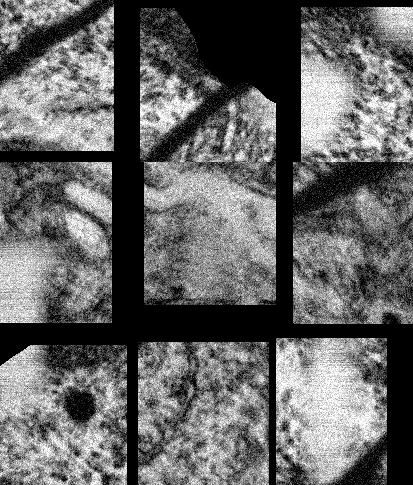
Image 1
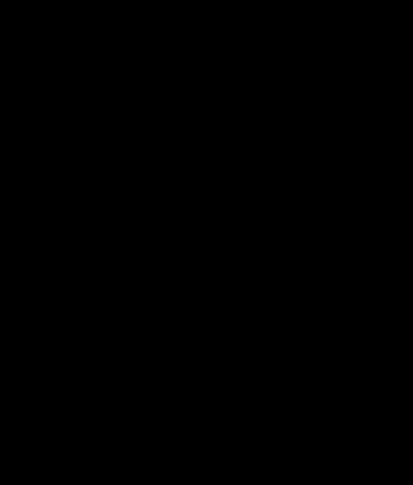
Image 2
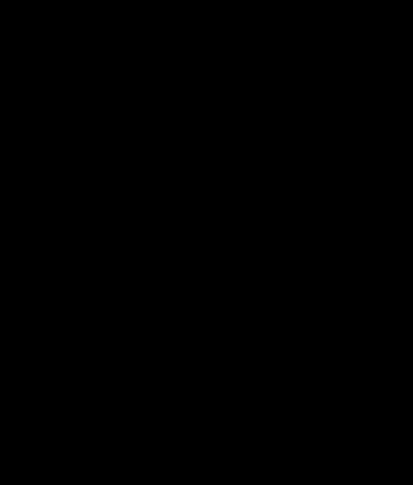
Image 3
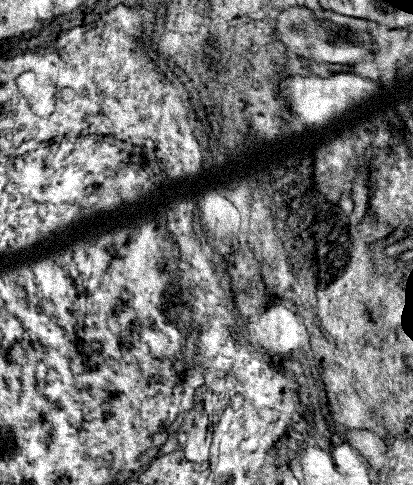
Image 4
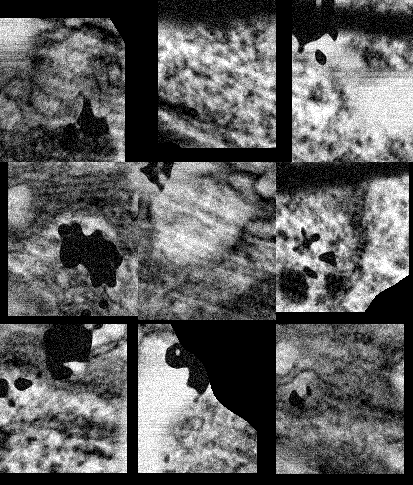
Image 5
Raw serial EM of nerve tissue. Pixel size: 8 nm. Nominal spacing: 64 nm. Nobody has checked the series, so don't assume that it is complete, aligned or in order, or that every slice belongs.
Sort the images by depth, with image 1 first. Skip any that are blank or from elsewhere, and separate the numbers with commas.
1, 5, 4

